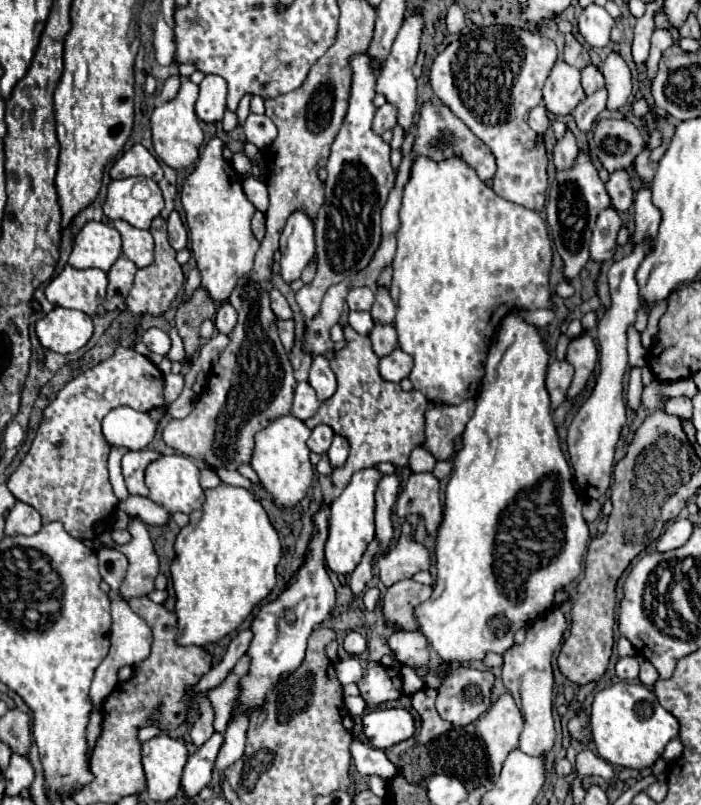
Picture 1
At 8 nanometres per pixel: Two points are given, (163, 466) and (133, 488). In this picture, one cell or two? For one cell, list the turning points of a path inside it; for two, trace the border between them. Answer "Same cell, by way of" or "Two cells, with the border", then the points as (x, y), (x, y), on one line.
Two cells, with the border (148, 497), (149, 489), (145, 484), (145, 470), (152, 461), (161, 457), (162, 452)

